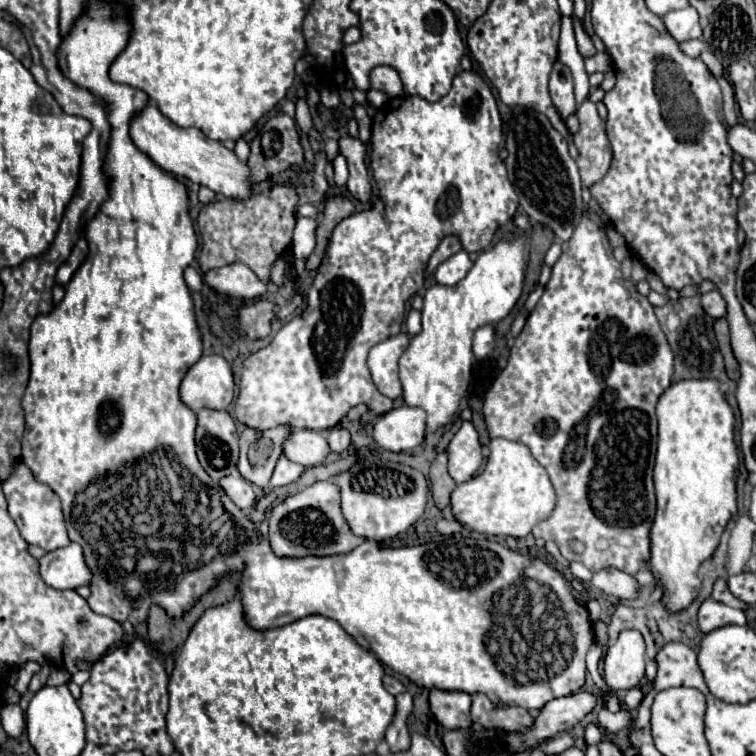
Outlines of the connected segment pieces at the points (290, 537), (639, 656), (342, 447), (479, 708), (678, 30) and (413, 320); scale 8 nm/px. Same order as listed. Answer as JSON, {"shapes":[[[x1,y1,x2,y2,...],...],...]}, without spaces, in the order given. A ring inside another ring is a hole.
{"shapes":[[[315,482,309,488,285,498,269,516,269,542,277,556,335,556,355,550,365,538,355,536,343,518,339,502,339,486,333,482]],[[623,630,605,654,603,678,613,690,639,686,645,676,645,640,637,630]],[[341,426,331,428,327,440,329,440,331,450,333,450,333,452,339,452,339,454,345,452,345,450,351,446,351,434,349,434,349,430,345,430,345,428,341,428]],[[485,694,473,696,471,718,473,722,485,728,497,728,497,730,519,732,519,734,527,732,535,724,535,718,531,716,529,710,521,706,507,706,507,708,493,706,493,702]],[[683,8,683,10,673,10,663,16,667,30,677,42,701,38,701,24,699,24,699,14,695,8]],[[409,310,407,320,405,320,405,328,409,336,415,336,417,332,421,332,421,312,419,310]]]}

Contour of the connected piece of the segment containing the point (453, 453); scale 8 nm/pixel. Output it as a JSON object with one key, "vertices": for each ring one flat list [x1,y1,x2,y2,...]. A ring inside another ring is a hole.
{"vertices":[[471,422,461,424,461,428,447,446,447,454,449,454,449,474,457,484,473,478,473,474,479,470,483,462,483,456,477,430,473,428]]}

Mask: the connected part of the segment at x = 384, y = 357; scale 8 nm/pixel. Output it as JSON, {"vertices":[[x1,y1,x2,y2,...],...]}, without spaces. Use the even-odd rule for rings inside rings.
{"vertices":[[397,334,373,346,369,352,369,370,373,382,379,388,379,392,391,400,399,400,403,396,397,362,407,346,409,346,409,336]]}

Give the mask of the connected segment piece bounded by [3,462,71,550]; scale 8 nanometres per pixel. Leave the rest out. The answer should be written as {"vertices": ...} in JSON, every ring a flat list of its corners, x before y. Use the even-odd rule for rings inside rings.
{"vertices":[[19,462,17,468,13,470,13,474,3,482,3,492,9,502,9,514,15,520,15,524,19,526,21,536,29,544,41,546,45,550,57,550,71,542,67,536,67,526,65,526,63,512,61,512,59,496,47,484,37,482,33,472,23,462]]}

